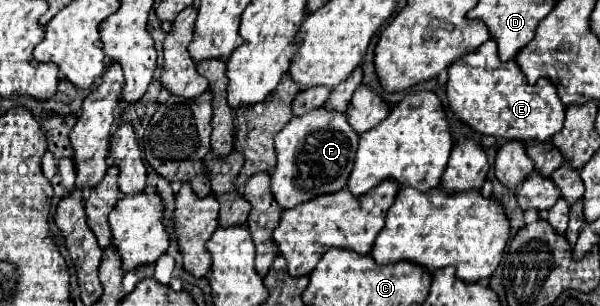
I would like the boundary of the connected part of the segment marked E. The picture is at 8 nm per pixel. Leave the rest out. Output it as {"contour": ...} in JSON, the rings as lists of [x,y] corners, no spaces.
{"contour":[[[486,41],[476,53],[468,53],[456,65],[448,67],[446,83],[448,107],[480,135],[502,137],[506,141],[538,141],[552,139],[564,123],[564,105],[556,97],[556,87],[544,79],[536,85],[528,85],[524,73],[520,73],[516,61],[498,61],[496,43]]]}

